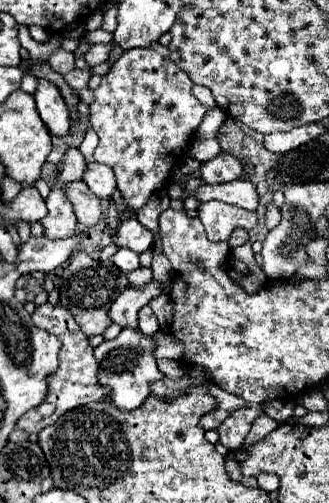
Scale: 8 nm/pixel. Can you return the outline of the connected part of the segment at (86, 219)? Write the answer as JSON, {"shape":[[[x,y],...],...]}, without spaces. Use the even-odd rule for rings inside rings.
{"shape":[[[81,180],[81,182],[71,182],[67,188],[67,198],[71,200],[73,204],[73,210],[75,210],[75,216],[79,220],[79,224],[91,228],[99,222],[103,210],[101,210],[101,200],[87,188],[87,184]]]}

